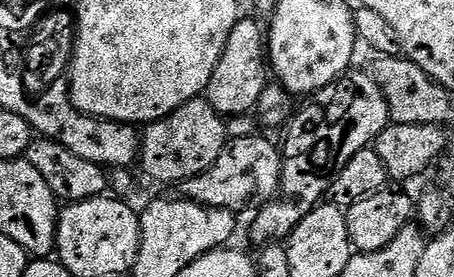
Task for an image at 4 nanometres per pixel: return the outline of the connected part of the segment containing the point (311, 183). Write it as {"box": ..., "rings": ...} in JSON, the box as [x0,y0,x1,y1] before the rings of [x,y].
{"box":[252,72,390,244],"rings":[[[349,72],[337,82],[331,82],[326,89],[311,95],[305,102],[308,103],[301,110],[299,107],[295,111],[294,117],[283,131],[285,134],[284,144],[282,143],[279,198],[261,206],[255,215],[257,218],[252,222],[252,238],[257,244],[283,243],[288,239],[294,228],[298,228],[300,221],[325,201],[338,172],[342,172],[342,168],[346,168],[346,164],[350,164],[350,160],[354,160],[358,152],[369,149],[375,143],[376,137],[390,124],[386,100],[368,72]]]}

